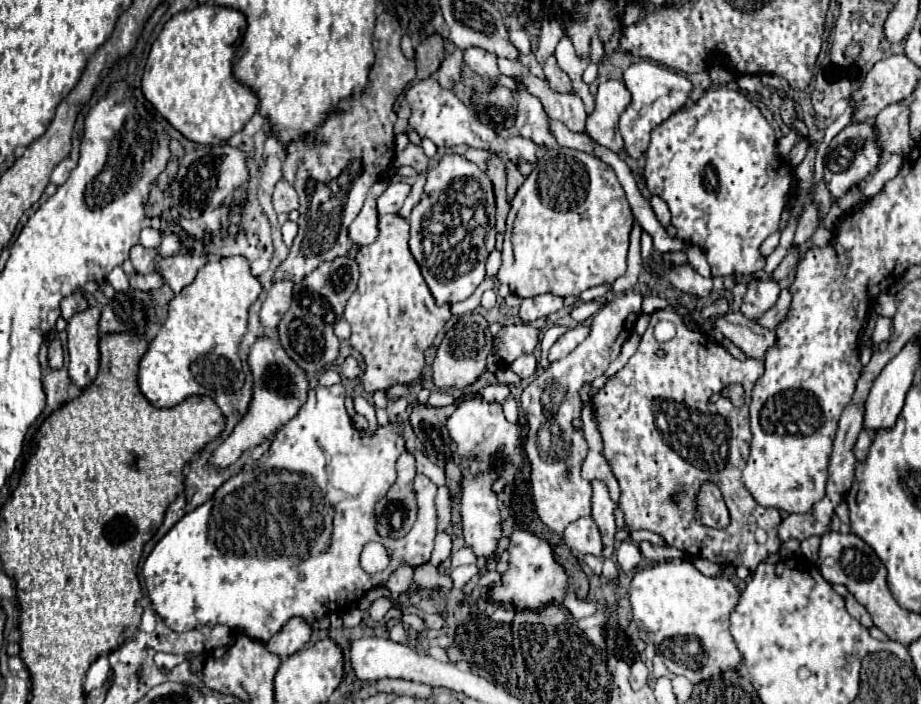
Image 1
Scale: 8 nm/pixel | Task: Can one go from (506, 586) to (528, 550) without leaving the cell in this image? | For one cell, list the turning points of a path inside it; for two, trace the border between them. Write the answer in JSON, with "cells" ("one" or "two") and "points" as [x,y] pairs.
{"cells":"one","points":[[515,583]]}

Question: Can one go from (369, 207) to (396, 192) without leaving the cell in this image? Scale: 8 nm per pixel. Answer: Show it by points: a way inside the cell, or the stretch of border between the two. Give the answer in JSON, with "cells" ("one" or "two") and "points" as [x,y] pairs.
{"cells":"two","points":[[378,216],[376,202],[379,198],[379,195],[383,193],[383,191],[388,187],[389,180]]}

